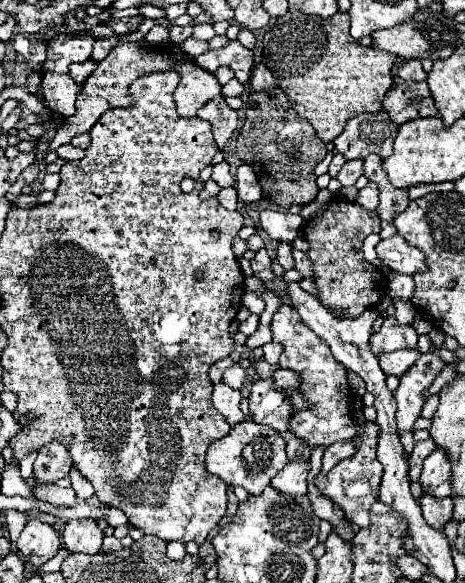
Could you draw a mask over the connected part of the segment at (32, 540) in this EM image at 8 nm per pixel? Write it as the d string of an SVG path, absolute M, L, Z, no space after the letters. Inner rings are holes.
M29 517L25 529L17 539L17 549L31 565L41 565L49 561L61 547L59 535L55 529L37 517Z

